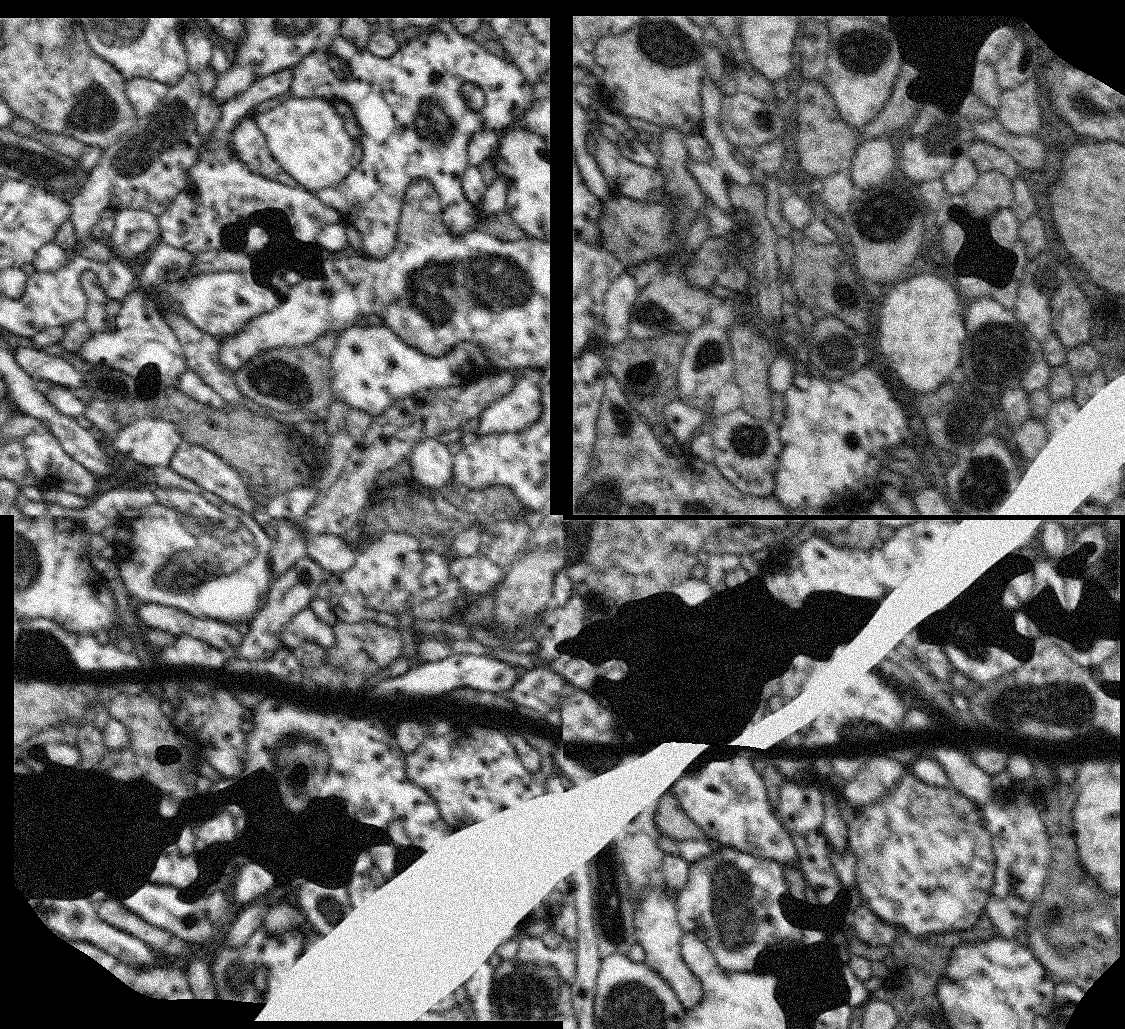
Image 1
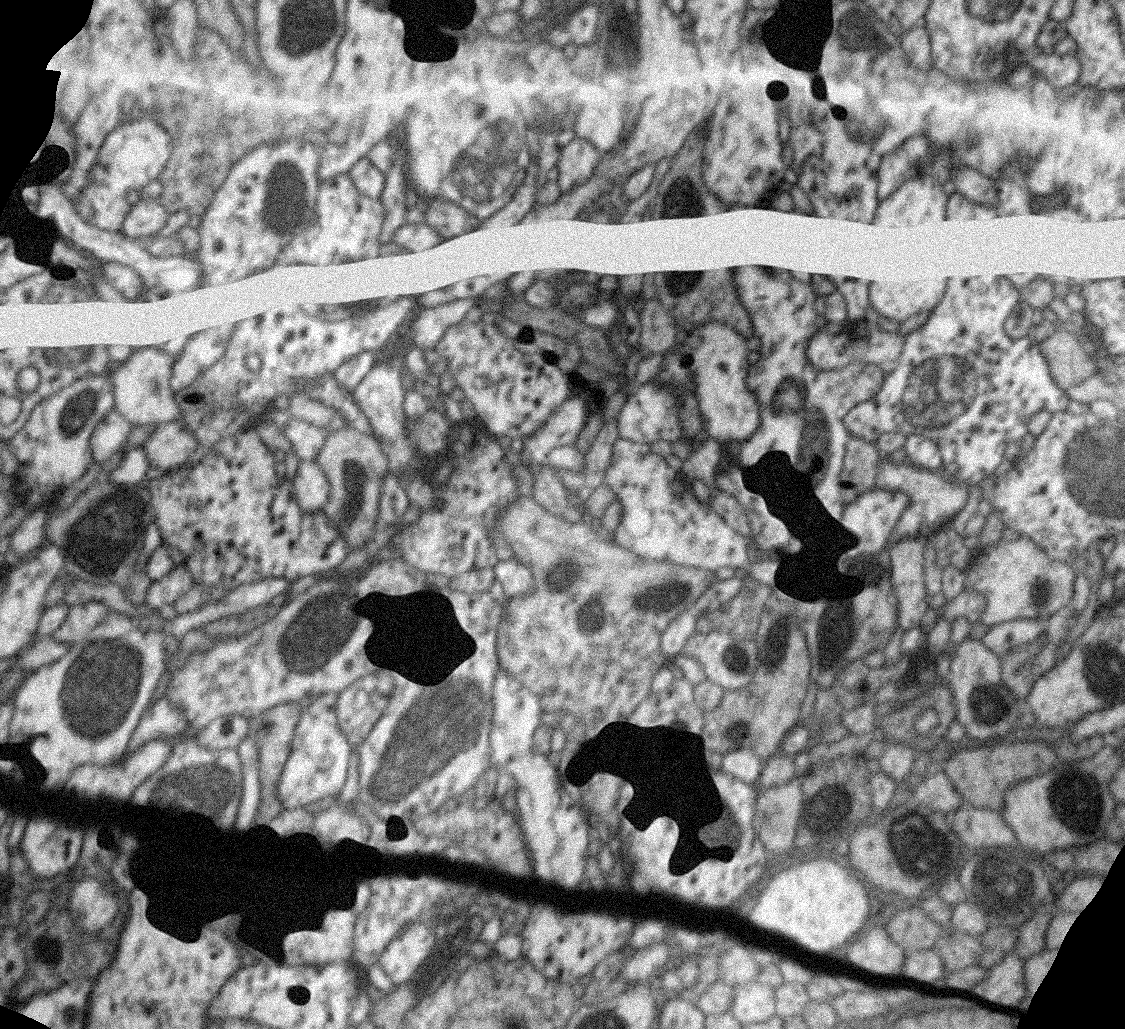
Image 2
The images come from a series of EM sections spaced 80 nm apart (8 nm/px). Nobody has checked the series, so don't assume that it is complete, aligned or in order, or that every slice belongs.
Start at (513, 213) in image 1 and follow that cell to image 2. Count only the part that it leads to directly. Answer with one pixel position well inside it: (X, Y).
(868, 520)

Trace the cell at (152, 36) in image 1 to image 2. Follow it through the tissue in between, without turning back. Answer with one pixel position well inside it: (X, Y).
(987, 16)

